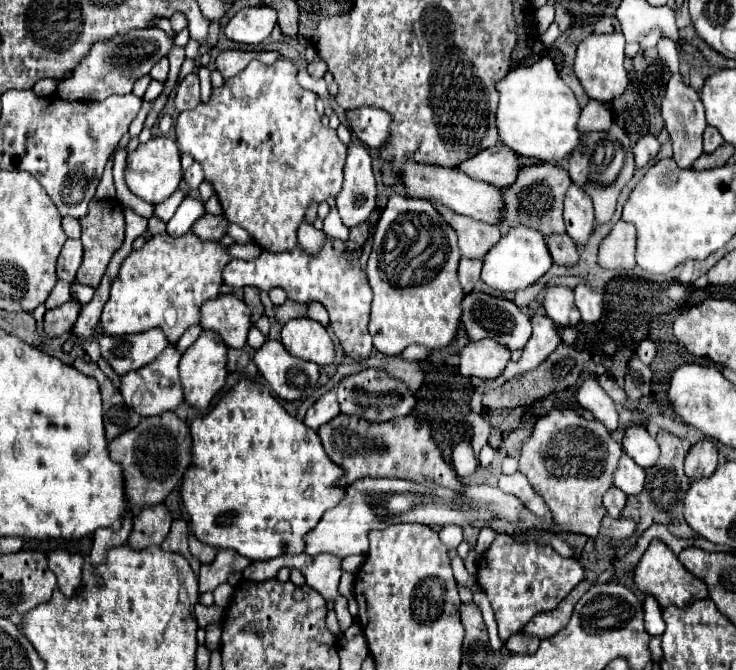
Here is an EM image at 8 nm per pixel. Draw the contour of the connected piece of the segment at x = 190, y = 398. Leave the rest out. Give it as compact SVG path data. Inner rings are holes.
M202 330L200 338L182 354L180 378L182 378L182 386L184 386L184 394L186 394L186 404L190 404L198 410L206 410L210 406L212 398L224 388L226 374L228 374L226 352L228 352L228 346L216 332Z

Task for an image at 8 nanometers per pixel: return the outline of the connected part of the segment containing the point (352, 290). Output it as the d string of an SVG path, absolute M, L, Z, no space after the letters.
M376 208L364 224L350 228L350 238L346 242L326 236L318 254L308 254L304 248L298 246L288 252L262 250L258 258L246 262L234 258L224 268L224 284L234 288L254 286L266 292L272 288L282 288L286 290L288 300L300 304L320 302L330 314L330 326L334 328L342 350L354 360L366 360L372 352L372 336L368 334L372 290L366 276L366 262L370 256L370 244L374 240L378 220L380 212Z

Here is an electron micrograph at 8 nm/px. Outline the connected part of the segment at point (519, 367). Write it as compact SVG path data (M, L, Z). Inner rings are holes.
M532 316L532 338L522 350L522 358L518 362L509 362L498 378L483 380L483 387L475 388L470 402L471 411L482 412L482 396L490 389L496 389L516 376L530 372L532 368L538 368L548 354L556 350L556 346L562 342L555 324L546 316Z

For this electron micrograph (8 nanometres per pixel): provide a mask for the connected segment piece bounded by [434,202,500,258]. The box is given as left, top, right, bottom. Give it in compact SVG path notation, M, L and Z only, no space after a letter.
M436 204L436 210L444 220L456 230L458 246L462 256L466 258L482 258L486 252L500 240L500 228L492 224L482 224L478 220L470 220L468 216L460 216L442 204Z

